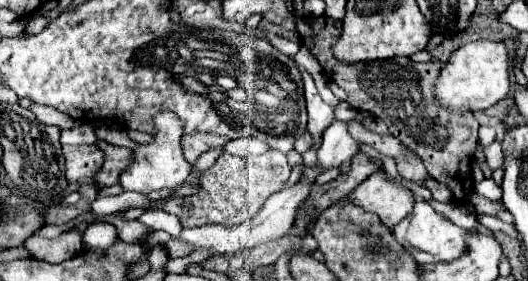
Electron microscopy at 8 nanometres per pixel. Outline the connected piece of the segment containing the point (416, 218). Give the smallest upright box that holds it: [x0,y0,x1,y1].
[393,200,479,264]

